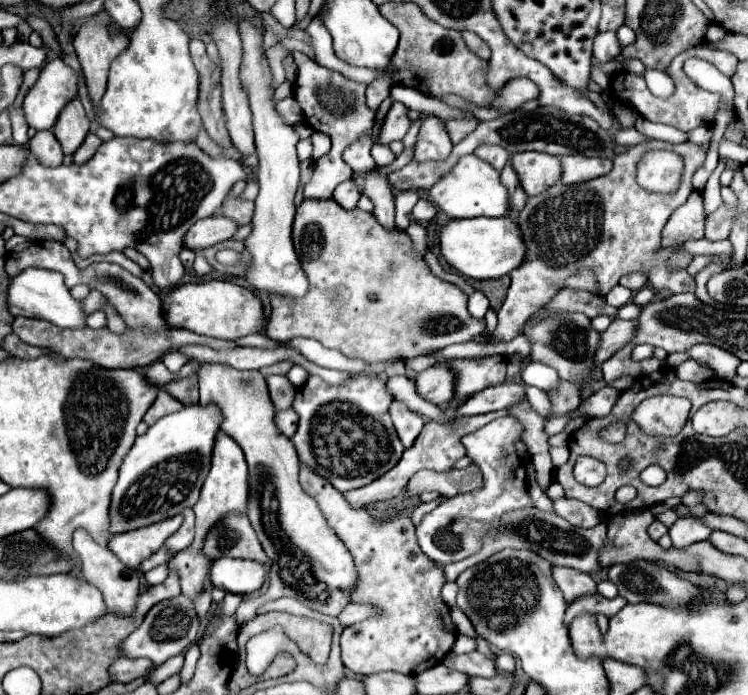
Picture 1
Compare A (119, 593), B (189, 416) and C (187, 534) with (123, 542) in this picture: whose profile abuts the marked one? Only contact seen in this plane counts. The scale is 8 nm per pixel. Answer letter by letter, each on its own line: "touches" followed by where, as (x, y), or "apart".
A: touches (121, 560)
B: touches (147, 526)
C: touches (176, 531)

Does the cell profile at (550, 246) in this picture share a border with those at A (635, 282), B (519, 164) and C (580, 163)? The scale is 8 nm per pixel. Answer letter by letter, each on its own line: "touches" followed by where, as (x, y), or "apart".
A: touches (635, 272)
B: touches (545, 190)
C: touches (588, 180)

